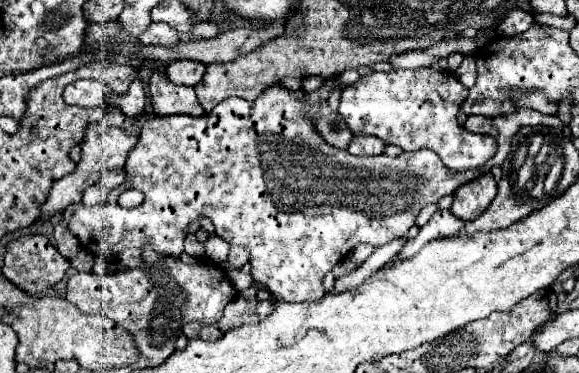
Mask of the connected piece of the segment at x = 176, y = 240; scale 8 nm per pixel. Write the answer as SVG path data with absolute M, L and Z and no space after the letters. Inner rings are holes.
M325 80L325 86L321 90L307 94L307 102L299 102L295 100L295 96L291 96L289 90L273 86L267 88L257 98L257 102L227 98L219 102L209 114L203 114L199 118L173 114L163 118L155 116L147 120L137 146L129 152L125 164L125 182L119 188L111 190L103 204L79 204L69 222L71 234L79 238L85 250L103 258L113 258L113 254L125 248L143 248L143 244L151 244L157 252L179 258L179 254L183 252L187 226L203 214L215 224L217 236L221 236L229 244L249 248L251 274L259 284L265 284L277 300L319 300L325 296L321 284L323 276L337 262L341 262L357 244L367 242L373 246L381 246L405 236L415 224L415 218L425 204L437 204L443 196L453 194L461 184L477 178L483 172L489 172L493 166L501 166L509 154L509 144L519 132L519 128L537 124L555 128L563 126L557 116L547 116L535 112L533 108L515 108L513 112L495 118L469 116L465 128L471 132L493 136L497 142L497 152L483 168L467 172L449 172L449 168L431 150L403 152L395 158L385 154L373 158L353 156L347 150L329 146L313 130L311 118L307 114L307 106L315 106L327 100L333 86L335 80ZM127 188L137 188L145 194L141 206L125 210L117 204L119 194Z

